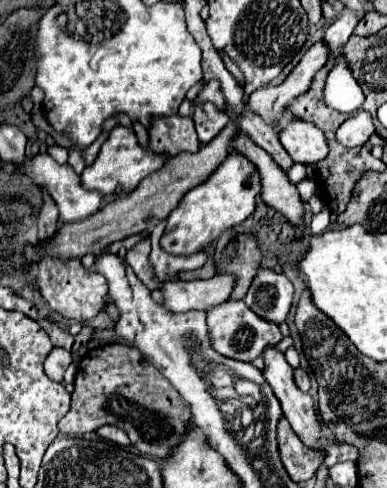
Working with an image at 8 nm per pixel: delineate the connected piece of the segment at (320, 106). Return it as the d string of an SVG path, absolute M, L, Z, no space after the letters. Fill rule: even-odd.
M329 62L325 64L325 68L321 68L315 74L311 88L301 98L297 98L297 102L293 102L293 106L289 108L291 116L295 116L299 120L307 120L307 122L319 126L323 132L335 130L341 124L339 114L335 110L329 110L321 98L321 90L323 90L327 72L329 72Z

